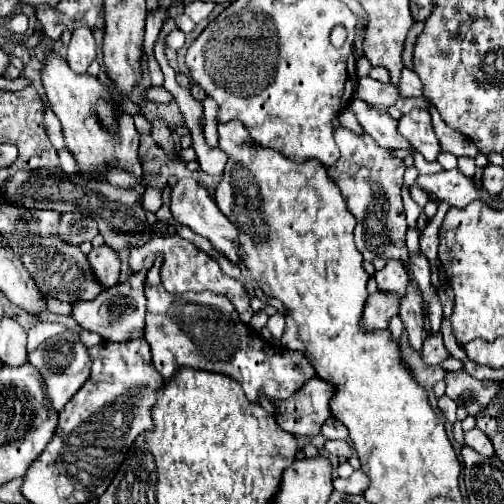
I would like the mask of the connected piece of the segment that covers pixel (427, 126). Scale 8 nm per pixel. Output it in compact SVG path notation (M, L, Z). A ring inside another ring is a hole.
M413 110L411 114L401 116L399 134L409 140L411 148L425 156L425 160L433 162L441 152L439 140L431 126L431 114L427 110Z

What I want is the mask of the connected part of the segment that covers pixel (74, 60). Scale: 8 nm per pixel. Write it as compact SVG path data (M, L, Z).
M79 28L79 32L73 32L73 38L67 46L67 62L73 72L85 74L93 60L95 60L93 32L87 32L87 28Z

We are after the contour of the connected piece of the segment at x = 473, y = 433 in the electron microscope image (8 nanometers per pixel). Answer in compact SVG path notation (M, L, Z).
M473 428L473 430L465 432L465 444L471 446L475 452L479 452L479 454L483 454L483 456L493 456L491 440L489 440L479 428Z

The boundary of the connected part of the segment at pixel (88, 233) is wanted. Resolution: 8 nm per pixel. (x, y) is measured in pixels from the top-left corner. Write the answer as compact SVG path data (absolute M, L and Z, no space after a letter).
M67 212L67 214L63 214L63 216L59 218L57 232L55 232L53 236L61 238L61 240L67 242L67 244L79 246L81 242L93 240L97 234L99 234L99 230L97 230L95 220L91 220L91 218L87 218L87 216L79 216L79 214Z

